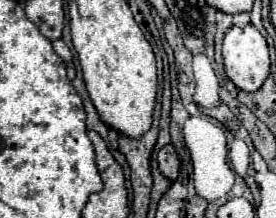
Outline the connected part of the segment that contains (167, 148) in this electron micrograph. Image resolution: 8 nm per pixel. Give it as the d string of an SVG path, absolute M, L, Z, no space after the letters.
M164 145L160 151L158 151L158 167L160 167L160 173L174 181L178 177L178 169L180 169L180 161L178 161L178 153L174 151L172 145Z

